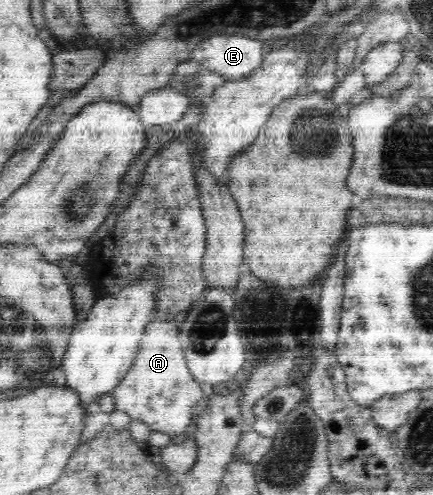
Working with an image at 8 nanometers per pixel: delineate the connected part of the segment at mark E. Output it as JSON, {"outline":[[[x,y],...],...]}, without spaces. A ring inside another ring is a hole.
{"outline":[[[216,34],[199,43],[191,60],[220,73],[223,80],[240,80],[251,75],[264,58],[264,42],[241,35]]]}

